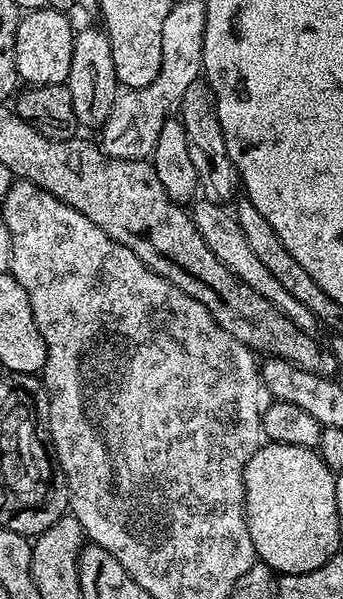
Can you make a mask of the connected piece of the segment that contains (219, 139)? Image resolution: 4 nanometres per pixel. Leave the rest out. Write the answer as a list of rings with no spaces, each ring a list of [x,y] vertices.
[[[198,81],[184,91],[183,99],[178,106],[179,120],[187,132],[188,150],[191,163],[195,166],[198,188],[202,198],[217,204],[228,204],[234,200],[234,193],[239,189],[237,169],[230,156],[227,155],[226,140],[223,139],[222,128],[219,127],[217,105],[208,84]]]

